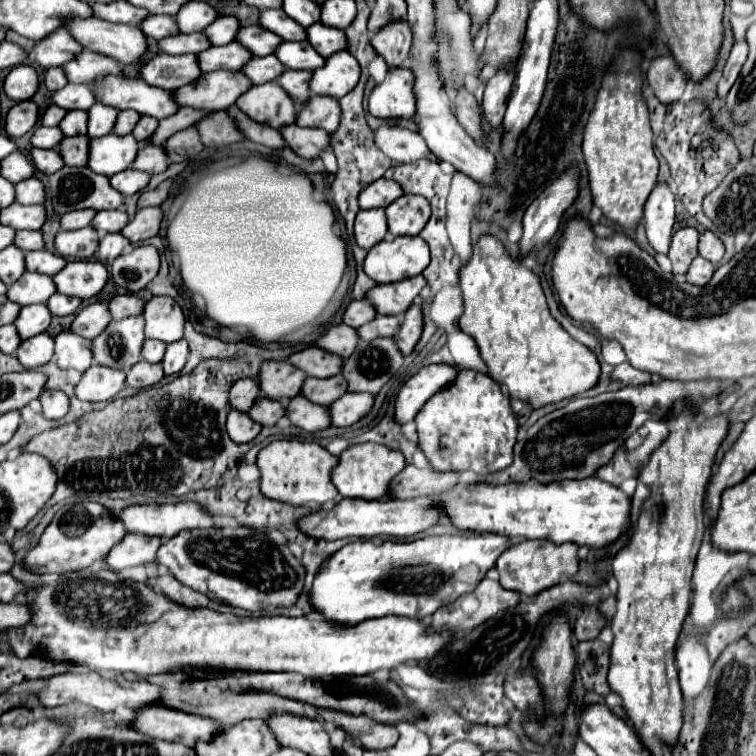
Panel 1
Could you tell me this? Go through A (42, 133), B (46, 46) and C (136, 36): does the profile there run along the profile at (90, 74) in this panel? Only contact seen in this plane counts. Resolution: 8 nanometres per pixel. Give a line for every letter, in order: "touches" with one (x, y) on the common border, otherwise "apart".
A: apart
B: touches (73, 58)
C: touches (104, 54)

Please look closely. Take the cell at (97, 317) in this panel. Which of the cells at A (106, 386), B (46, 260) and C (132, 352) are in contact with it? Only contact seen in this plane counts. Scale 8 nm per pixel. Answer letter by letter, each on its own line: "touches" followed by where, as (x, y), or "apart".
A: apart
B: apart
C: touches (102, 331)

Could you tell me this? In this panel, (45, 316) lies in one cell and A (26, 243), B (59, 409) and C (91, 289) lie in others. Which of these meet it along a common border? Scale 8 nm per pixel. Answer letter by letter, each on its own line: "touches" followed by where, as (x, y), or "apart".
A: apart
B: apart
C: apart

